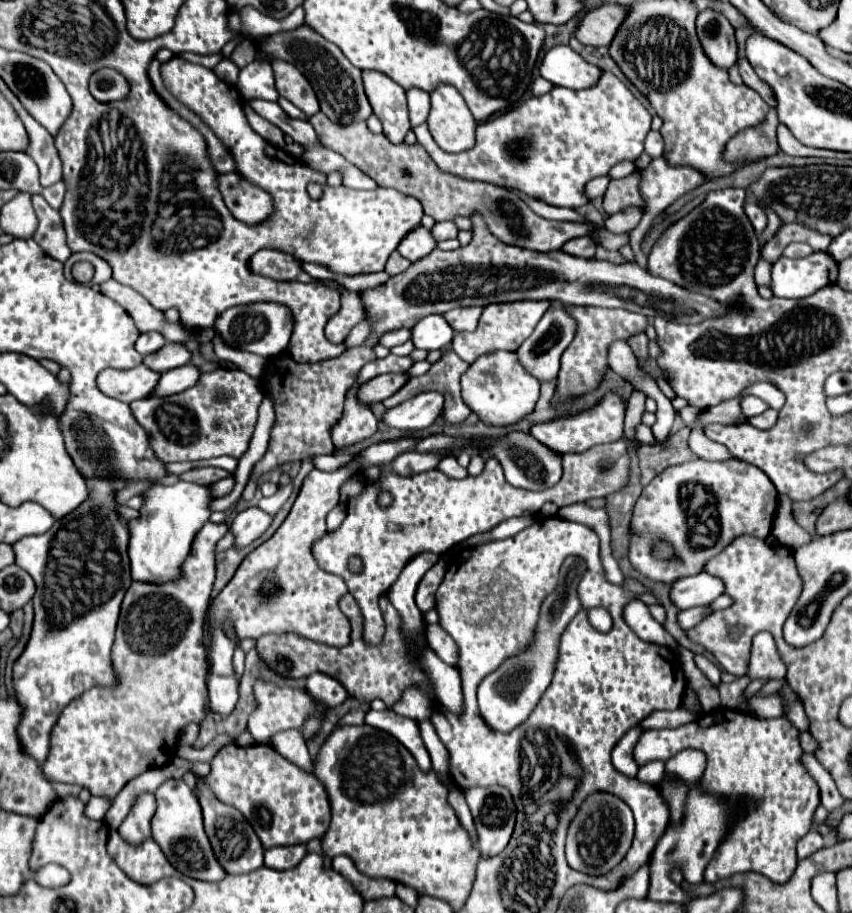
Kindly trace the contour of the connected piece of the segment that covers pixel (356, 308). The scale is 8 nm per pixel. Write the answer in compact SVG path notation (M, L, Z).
M323 282L323 284L331 284L343 292L341 294L341 310L327 322L327 328L325 328L327 338L331 342L339 344L349 336L351 328L365 318L365 310L363 310L363 304L361 304L357 292L349 292L343 286L339 286L337 282Z

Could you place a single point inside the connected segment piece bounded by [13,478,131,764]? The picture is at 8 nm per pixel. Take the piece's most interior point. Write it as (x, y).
(80, 565)

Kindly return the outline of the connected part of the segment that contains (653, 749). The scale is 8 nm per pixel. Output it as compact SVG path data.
M717 708L695 722L671 730L645 730L635 746L639 766L651 760L669 760L685 748L697 748L707 754L707 770L701 778L703 788L729 800L741 796L755 798L755 810L743 812L725 842L715 852L705 870L707 882L719 882L733 874L759 872L769 880L783 884L797 868L797 840L803 838L819 806L819 786L805 770L799 744L799 730L787 718L759 720L741 710Z

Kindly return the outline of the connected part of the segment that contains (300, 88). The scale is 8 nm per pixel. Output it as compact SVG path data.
M273 60L271 62L273 72L275 72L275 82L277 90L283 98L293 102L297 108L301 108L307 116L313 116L319 112L319 102L317 96L307 82L307 78L293 66L283 60Z

